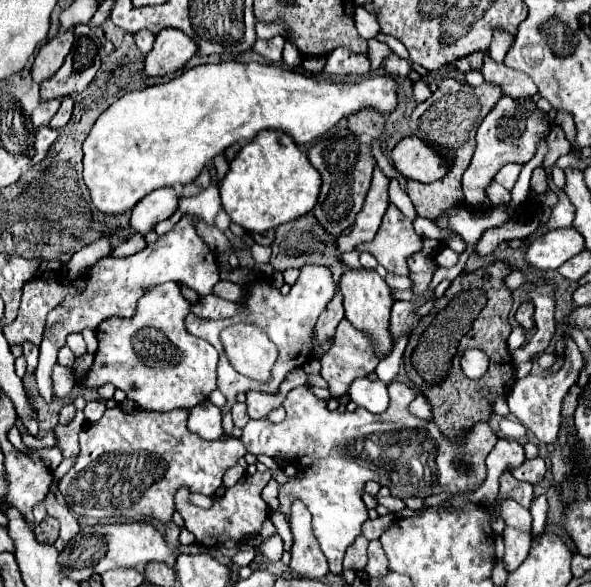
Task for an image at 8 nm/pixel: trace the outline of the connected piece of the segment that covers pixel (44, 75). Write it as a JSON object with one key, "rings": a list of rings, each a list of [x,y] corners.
{"rings":[[[66,31],[66,33],[60,33],[56,35],[54,39],[46,41],[36,59],[34,59],[34,65],[32,65],[32,79],[40,85],[44,83],[46,79],[50,79],[64,63],[64,57],[70,53],[72,49],[72,43],[74,43],[74,33],[72,31]]]}

